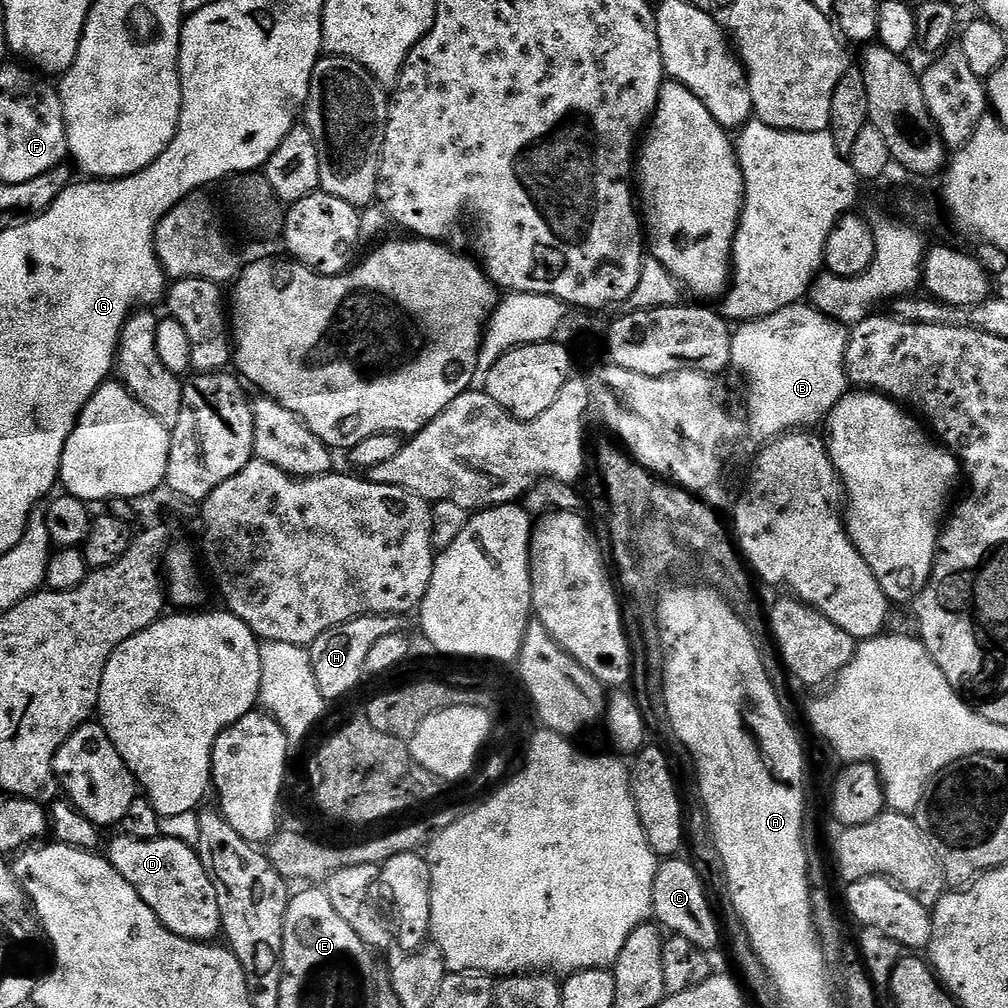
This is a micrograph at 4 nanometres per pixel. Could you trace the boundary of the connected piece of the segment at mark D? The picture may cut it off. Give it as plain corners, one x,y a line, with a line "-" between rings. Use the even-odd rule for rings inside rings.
117,834
108,844
106,858
114,870
118,870
118,874
122,874
122,878
126,878
134,890
138,890
142,902
154,910
162,926
187,940
212,942
221,935
218,894
193,845
178,842
169,836
160,836
154,840
134,840
130,836

